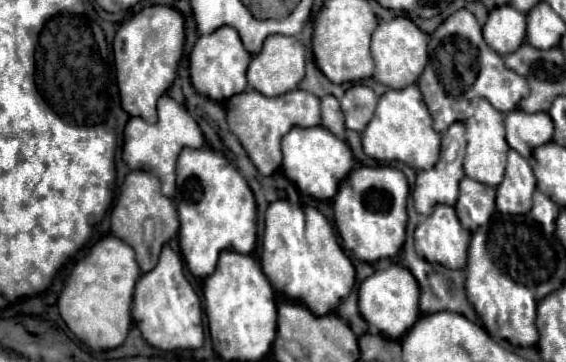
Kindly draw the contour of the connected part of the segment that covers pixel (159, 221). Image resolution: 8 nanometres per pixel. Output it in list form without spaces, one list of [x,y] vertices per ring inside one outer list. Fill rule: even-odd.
[[[131,171],[125,181],[123,181],[123,187],[121,187],[121,193],[119,193],[119,199],[111,211],[111,233],[123,241],[127,241],[133,249],[135,249],[135,255],[137,255],[137,263],[141,267],[143,273],[151,271],[155,265],[157,265],[157,257],[159,257],[159,251],[163,247],[163,243],[167,243],[171,237],[175,237],[179,231],[179,219],[177,219],[177,211],[171,203],[171,199],[167,199],[163,193],[161,193],[161,185],[159,185],[159,179],[147,171]],[[145,219],[151,219],[153,221],[153,227],[155,227],[155,233],[153,233],[153,239],[147,243],[145,241],[145,233],[143,233],[143,223]]]

